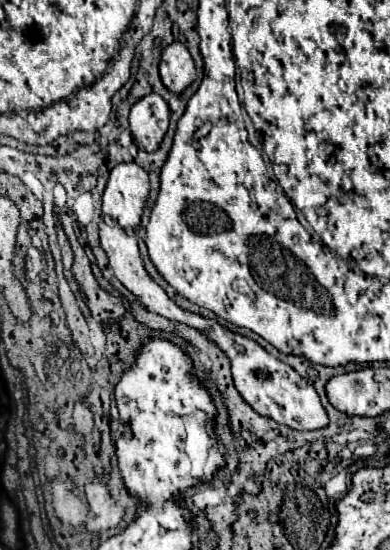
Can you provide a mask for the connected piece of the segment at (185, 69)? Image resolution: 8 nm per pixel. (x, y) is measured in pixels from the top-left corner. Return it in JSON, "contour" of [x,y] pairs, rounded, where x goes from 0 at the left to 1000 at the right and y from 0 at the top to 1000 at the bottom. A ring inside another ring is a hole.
{"contour":[[[433,80],[408,113],[408,135],[423,160],[444,171],[464,171],[500,145],[500,116],[474,80]]]}

